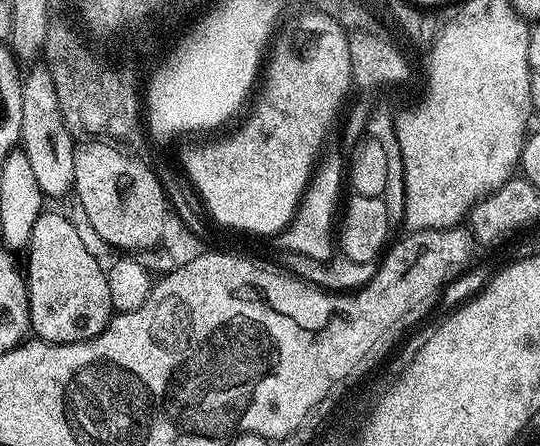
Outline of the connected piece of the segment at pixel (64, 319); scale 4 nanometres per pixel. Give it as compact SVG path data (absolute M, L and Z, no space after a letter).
M41 212L33 225L32 236L26 246L28 253L28 269L26 265L26 280L28 282L28 323L31 332L39 340L50 345L69 345L79 341L89 341L99 335L114 316L110 303L110 287L105 266L88 250L82 234L76 230L76 225L68 217L60 213Z

